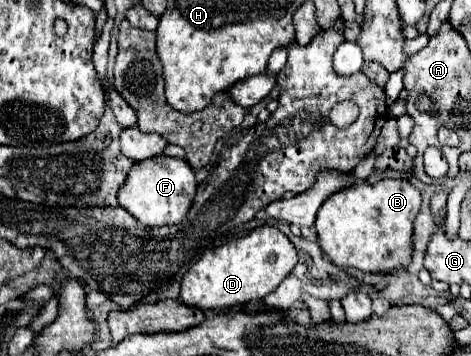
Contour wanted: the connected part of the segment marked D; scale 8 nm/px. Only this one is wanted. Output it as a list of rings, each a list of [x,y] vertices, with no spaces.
[[[256,227],[246,237],[230,239],[214,251],[206,251],[182,277],[180,301],[198,309],[226,309],[260,301],[284,281],[296,263],[298,251],[280,229]]]

